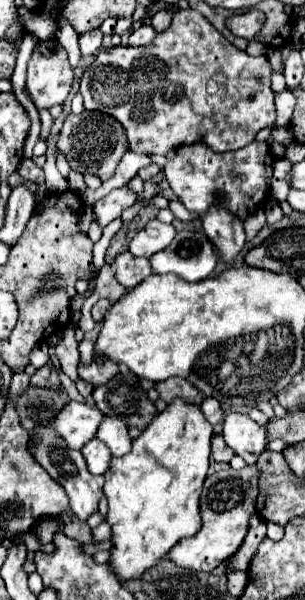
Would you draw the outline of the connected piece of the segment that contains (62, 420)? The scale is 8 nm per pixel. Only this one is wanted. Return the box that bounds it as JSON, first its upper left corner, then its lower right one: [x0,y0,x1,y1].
[53,400,105,450]

